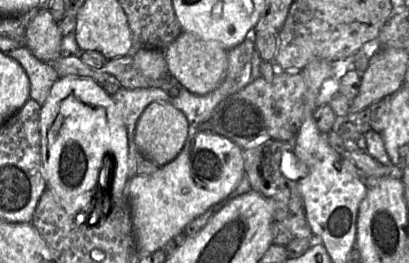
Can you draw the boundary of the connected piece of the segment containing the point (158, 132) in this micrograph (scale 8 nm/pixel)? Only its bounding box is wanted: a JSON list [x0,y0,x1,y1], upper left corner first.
[135,102,191,167]

